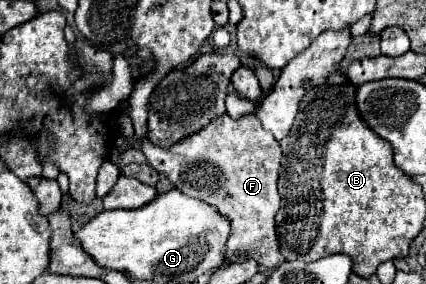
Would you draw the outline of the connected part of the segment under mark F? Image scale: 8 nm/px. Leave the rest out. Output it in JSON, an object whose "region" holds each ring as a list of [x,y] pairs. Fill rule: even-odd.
{"region":[[[227,114],[213,118],[197,134],[185,138],[169,150],[157,148],[145,136],[123,136],[113,138],[115,148],[139,148],[147,162],[155,170],[169,176],[169,180],[191,198],[199,198],[215,206],[223,216],[231,220],[231,234],[227,240],[225,264],[245,262],[249,258],[257,260],[261,266],[273,268],[285,262],[279,254],[277,234],[275,234],[275,214],[279,210],[277,192],[277,170],[281,148],[271,132],[263,130],[255,116],[245,116],[239,120]]]}

